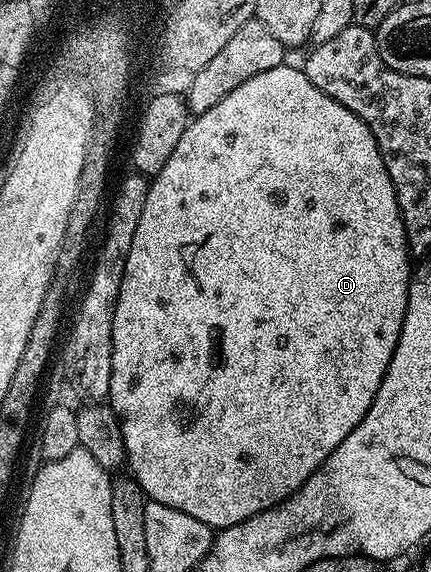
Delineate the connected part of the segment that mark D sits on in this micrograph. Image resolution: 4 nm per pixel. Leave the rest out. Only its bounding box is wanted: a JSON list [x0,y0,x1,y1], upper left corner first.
[106,63,414,530]

